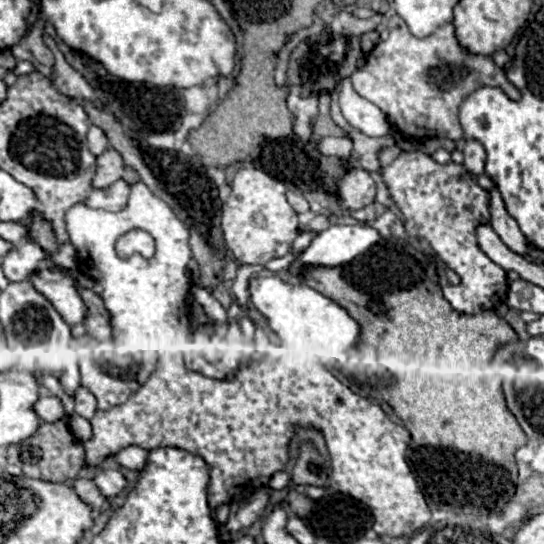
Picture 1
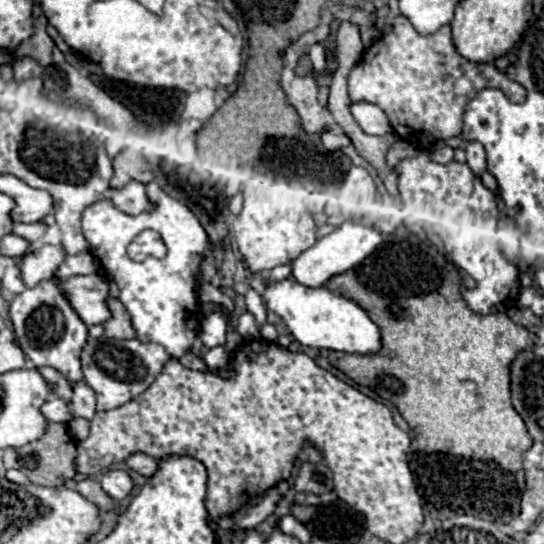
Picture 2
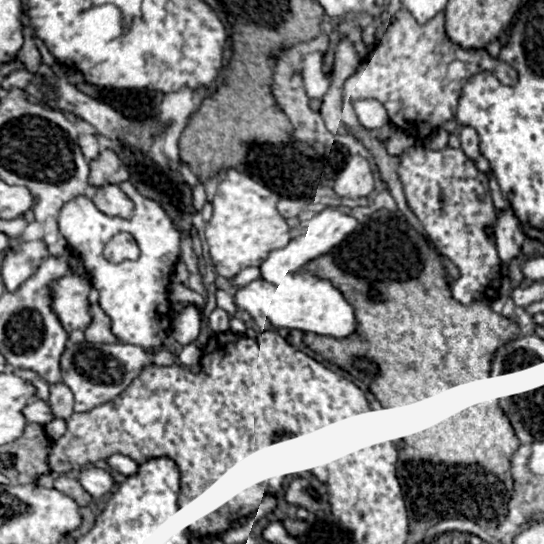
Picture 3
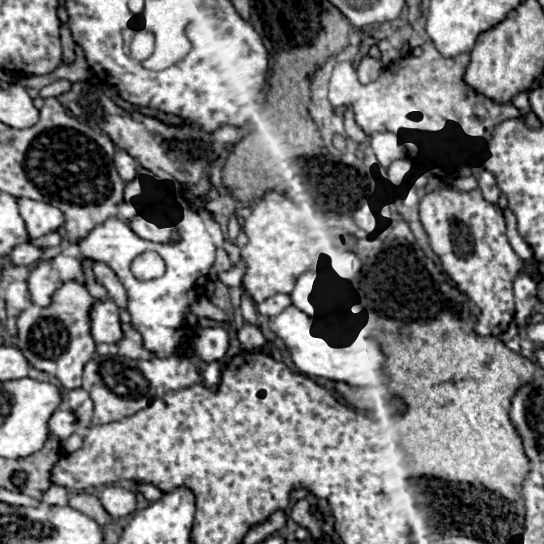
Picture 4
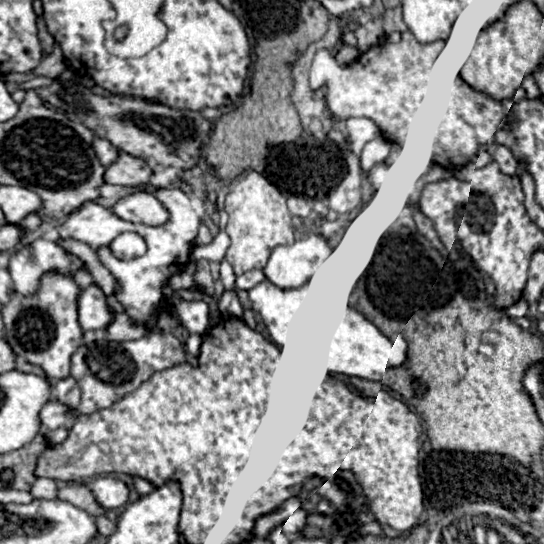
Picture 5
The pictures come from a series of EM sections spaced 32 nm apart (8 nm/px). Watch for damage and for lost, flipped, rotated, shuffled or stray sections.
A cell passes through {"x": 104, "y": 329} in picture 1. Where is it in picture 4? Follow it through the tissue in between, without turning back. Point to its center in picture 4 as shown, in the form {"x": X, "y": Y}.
{"x": 131, "y": 346}

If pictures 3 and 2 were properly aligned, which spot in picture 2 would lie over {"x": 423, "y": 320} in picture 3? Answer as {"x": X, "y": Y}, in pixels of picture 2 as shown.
{"x": 448, "y": 334}

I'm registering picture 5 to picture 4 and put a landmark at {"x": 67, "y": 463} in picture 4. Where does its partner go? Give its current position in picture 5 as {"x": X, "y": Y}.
{"x": 55, "y": 455}

